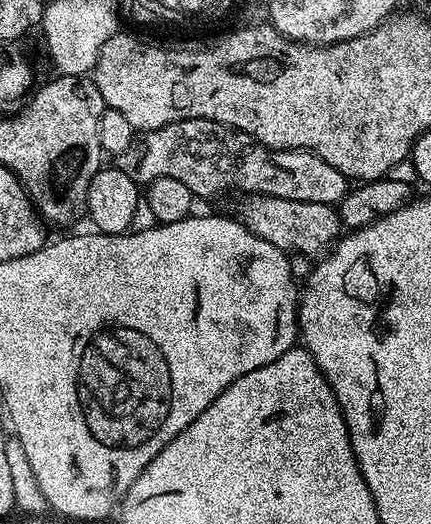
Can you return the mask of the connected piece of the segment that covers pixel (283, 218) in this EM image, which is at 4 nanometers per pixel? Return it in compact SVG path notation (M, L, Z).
M251 195L240 199L243 200L237 212L239 222L282 251L319 257L340 238L339 212L330 203L306 203L272 195Z

